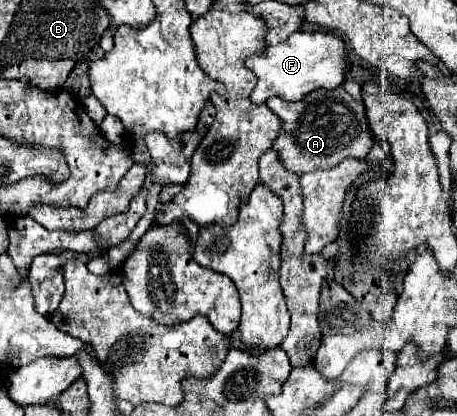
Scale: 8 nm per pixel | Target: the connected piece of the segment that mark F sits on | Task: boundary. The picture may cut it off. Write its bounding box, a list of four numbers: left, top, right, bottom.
[245,32,347,104]

